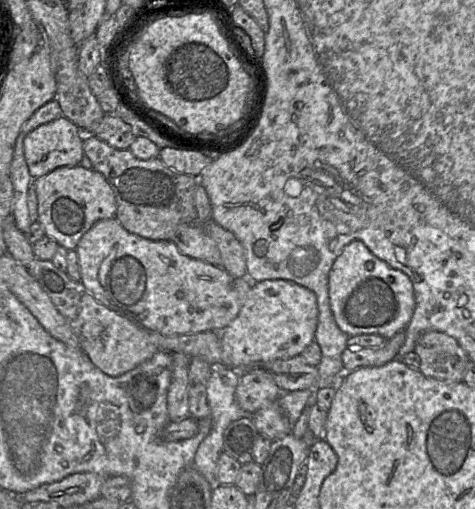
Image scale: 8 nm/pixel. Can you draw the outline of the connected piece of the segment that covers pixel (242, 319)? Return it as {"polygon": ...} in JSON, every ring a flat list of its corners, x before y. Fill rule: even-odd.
{"polygon":[[283,279,252,283,237,317,219,332,222,364,236,371,247,371,273,360,299,356,315,341,317,324,317,298,310,289]]}

